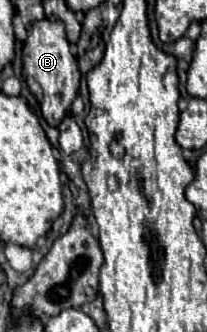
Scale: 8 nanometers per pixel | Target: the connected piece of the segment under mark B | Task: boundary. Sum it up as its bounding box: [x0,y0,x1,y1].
[24,21,80,127]

